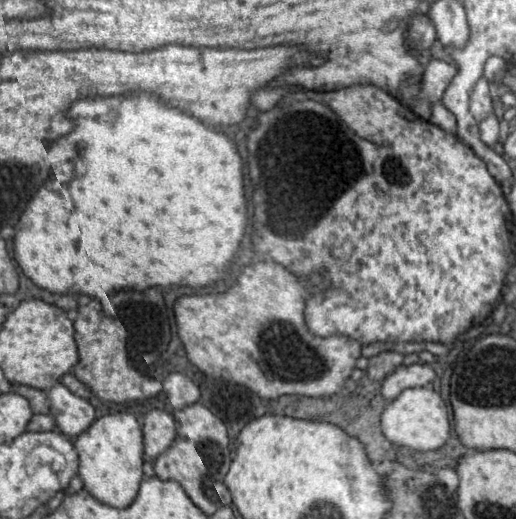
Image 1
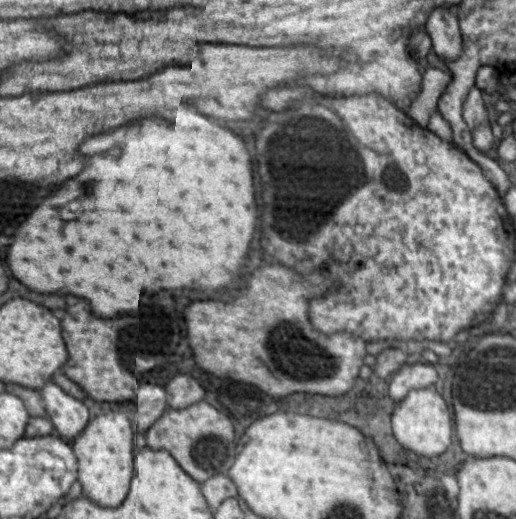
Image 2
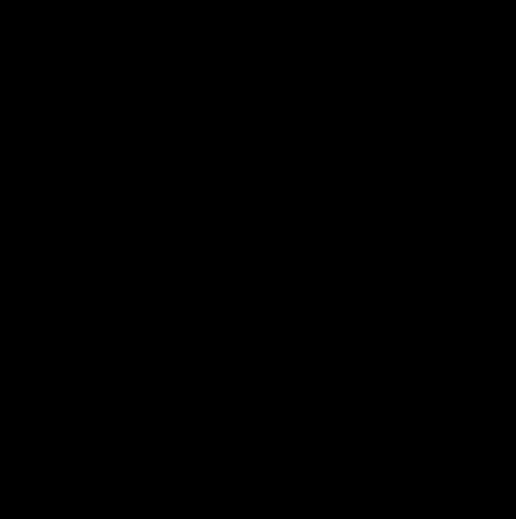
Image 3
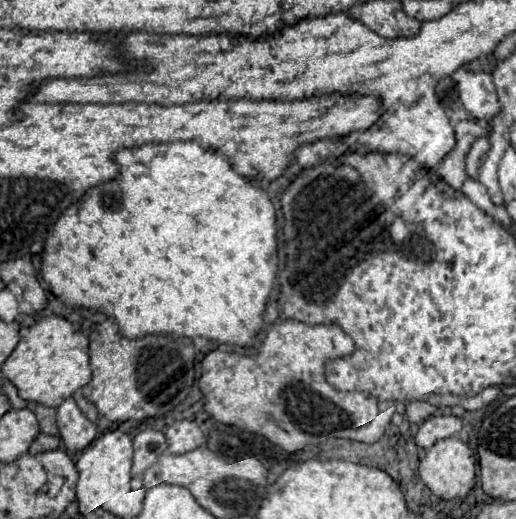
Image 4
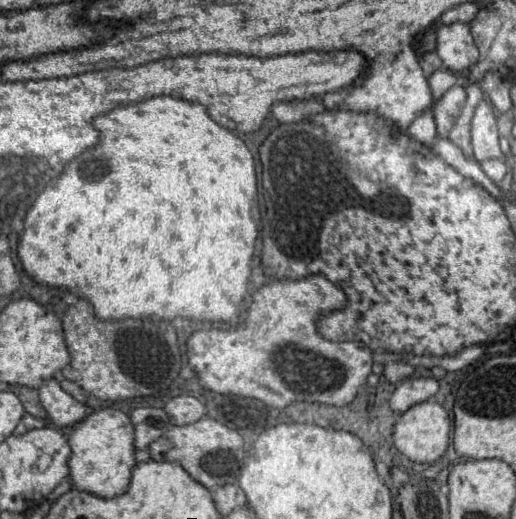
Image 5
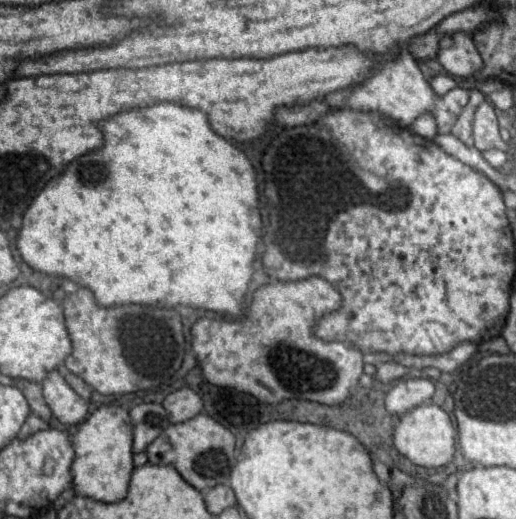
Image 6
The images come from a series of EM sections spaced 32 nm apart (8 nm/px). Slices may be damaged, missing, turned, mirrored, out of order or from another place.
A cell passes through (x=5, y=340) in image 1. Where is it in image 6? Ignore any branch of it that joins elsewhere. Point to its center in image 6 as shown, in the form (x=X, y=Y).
(x=27, y=336)

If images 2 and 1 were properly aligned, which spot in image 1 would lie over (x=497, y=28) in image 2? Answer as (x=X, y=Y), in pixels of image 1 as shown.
(x=506, y=18)

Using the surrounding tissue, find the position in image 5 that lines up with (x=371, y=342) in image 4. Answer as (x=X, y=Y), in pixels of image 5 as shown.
(x=362, y=293)

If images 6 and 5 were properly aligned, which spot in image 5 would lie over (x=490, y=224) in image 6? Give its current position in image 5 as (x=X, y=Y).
(x=497, y=239)

